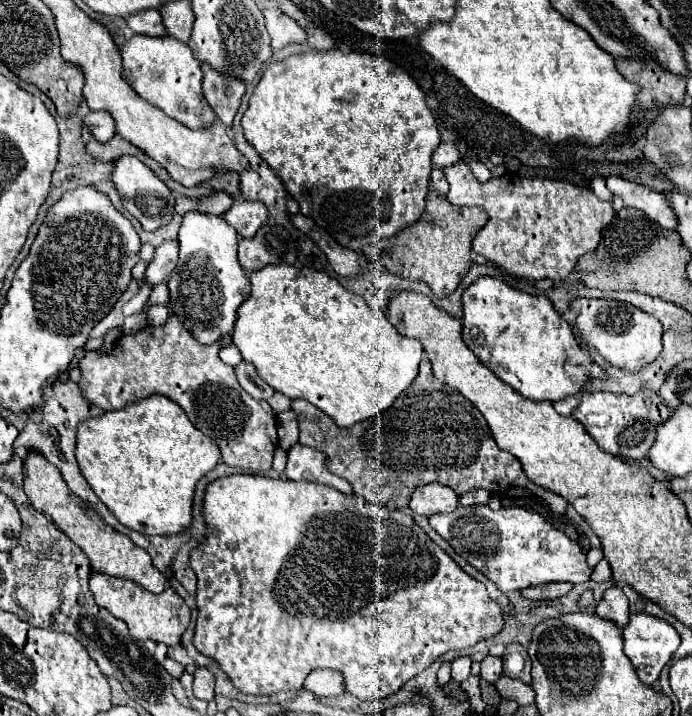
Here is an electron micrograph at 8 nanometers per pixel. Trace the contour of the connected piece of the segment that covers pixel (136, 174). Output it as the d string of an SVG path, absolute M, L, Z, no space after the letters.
M118 157L114 161L110 181L116 187L124 209L140 221L142 229L154 231L154 229L170 223L170 219L174 215L174 195L142 161L138 161L136 157Z

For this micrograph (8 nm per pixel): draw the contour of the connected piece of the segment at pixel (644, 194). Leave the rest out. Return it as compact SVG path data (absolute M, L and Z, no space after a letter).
M616 175L608 177L606 185L614 195L624 199L626 207L640 209L644 215L648 215L660 227L666 227L666 229L676 227L676 217L674 217L672 209L668 207L668 201L666 201L664 193L656 193L650 187L626 181L626 179L616 177Z

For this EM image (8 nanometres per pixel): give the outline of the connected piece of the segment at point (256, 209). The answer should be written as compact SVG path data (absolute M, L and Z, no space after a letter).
M234 201L224 213L224 221L232 225L240 237L254 237L256 231L268 223L268 209L256 201Z

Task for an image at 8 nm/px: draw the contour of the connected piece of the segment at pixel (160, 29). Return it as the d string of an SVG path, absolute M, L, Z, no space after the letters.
M146 9L146 11L134 13L126 21L128 21L128 27L132 29L132 33L150 35L150 37L164 37L164 35L168 35L166 27L162 23L162 17L160 17L160 13L156 9Z

